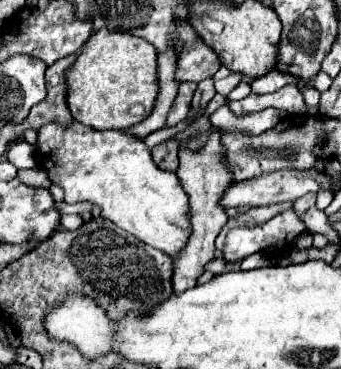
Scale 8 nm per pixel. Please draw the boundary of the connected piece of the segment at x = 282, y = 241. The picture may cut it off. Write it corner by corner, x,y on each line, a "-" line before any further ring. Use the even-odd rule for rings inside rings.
287,210
259,226
231,230
223,256
229,262
237,262
261,250
277,250
291,244
301,232
305,232
303,222
295,216
295,210

